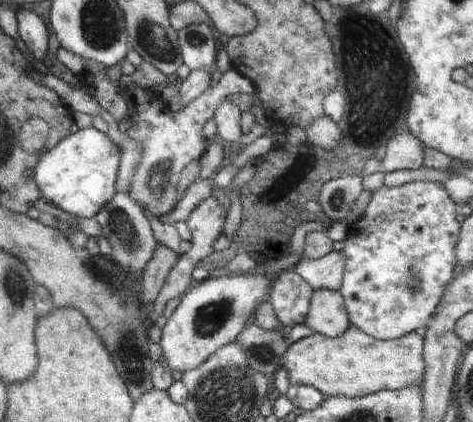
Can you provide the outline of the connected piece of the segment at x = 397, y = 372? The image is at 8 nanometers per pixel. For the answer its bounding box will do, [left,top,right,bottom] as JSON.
[284,326,424,398]

